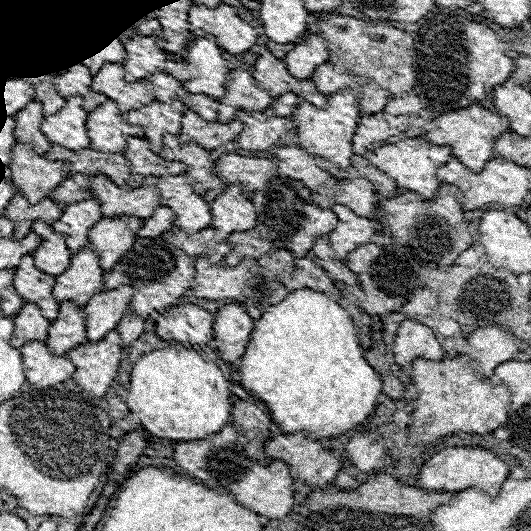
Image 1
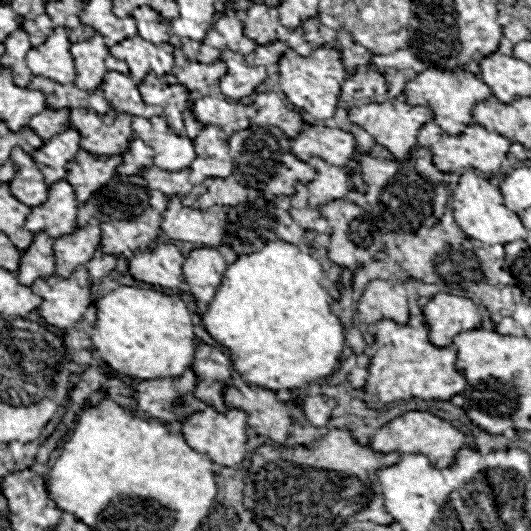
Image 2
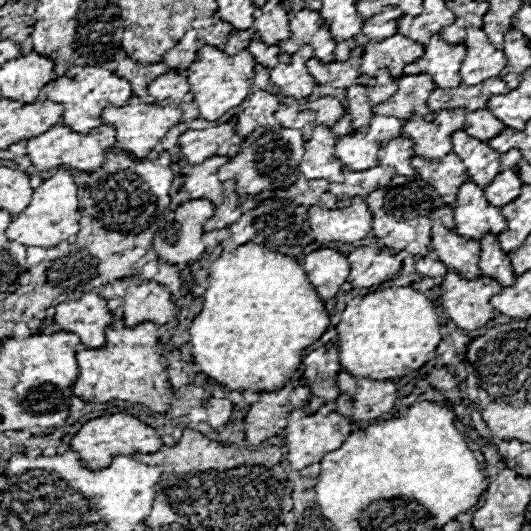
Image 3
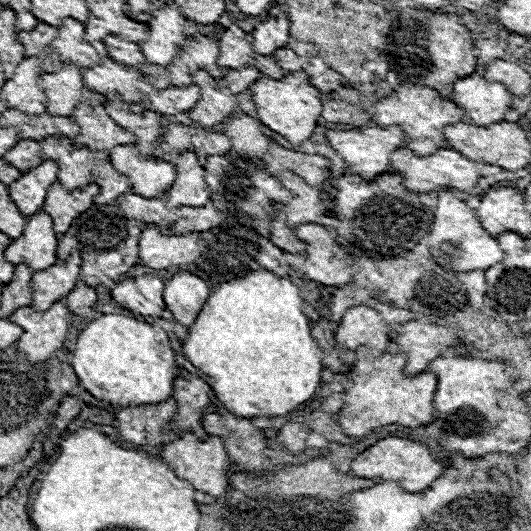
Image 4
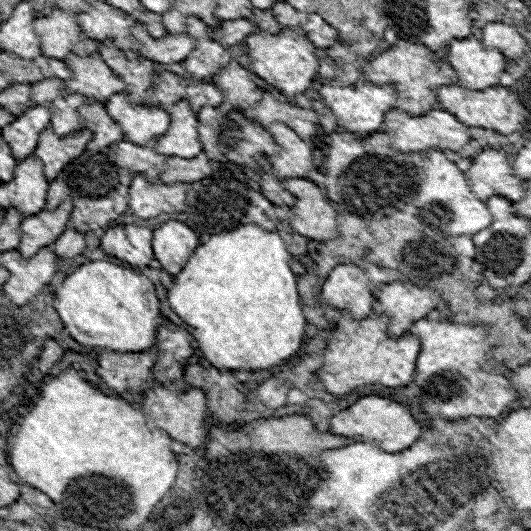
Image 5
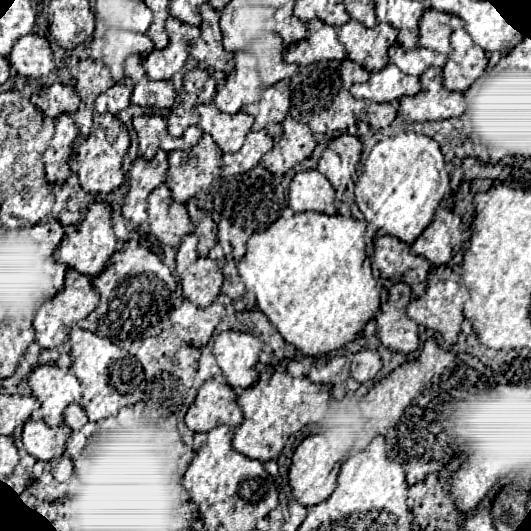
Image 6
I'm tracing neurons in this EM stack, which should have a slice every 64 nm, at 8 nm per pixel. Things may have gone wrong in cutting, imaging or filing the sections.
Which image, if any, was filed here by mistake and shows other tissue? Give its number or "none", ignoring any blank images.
none

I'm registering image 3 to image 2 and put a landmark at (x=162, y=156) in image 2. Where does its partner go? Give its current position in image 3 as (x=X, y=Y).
(x=368, y=156)

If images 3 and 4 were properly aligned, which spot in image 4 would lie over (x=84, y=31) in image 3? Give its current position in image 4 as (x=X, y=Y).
(x=424, y=53)

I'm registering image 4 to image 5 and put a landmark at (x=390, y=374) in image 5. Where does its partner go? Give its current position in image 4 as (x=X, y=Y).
(x=406, y=415)

